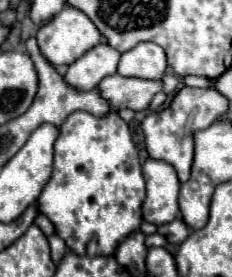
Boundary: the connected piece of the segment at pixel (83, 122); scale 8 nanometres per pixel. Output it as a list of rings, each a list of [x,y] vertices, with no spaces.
[[[74,111],[58,131],[60,135],[54,143],[54,171],[40,193],[38,211],[52,221],[70,251],[84,255],[88,243],[96,241],[96,255],[110,257],[142,223],[142,201],[146,193],[138,149],[130,129],[116,111],[102,117]]]

